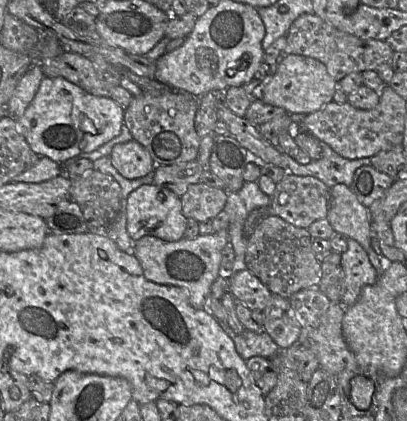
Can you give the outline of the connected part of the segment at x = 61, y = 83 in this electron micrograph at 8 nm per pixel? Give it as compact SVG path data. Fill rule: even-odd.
M44 77L34 99L23 116L16 121L22 126L25 139L36 154L63 165L79 158L80 154L94 151L117 137L121 133L124 124L124 112L125 109L110 97L92 95L63 78ZM83 117L87 117L93 122L95 133L84 132L81 129L80 122Z

